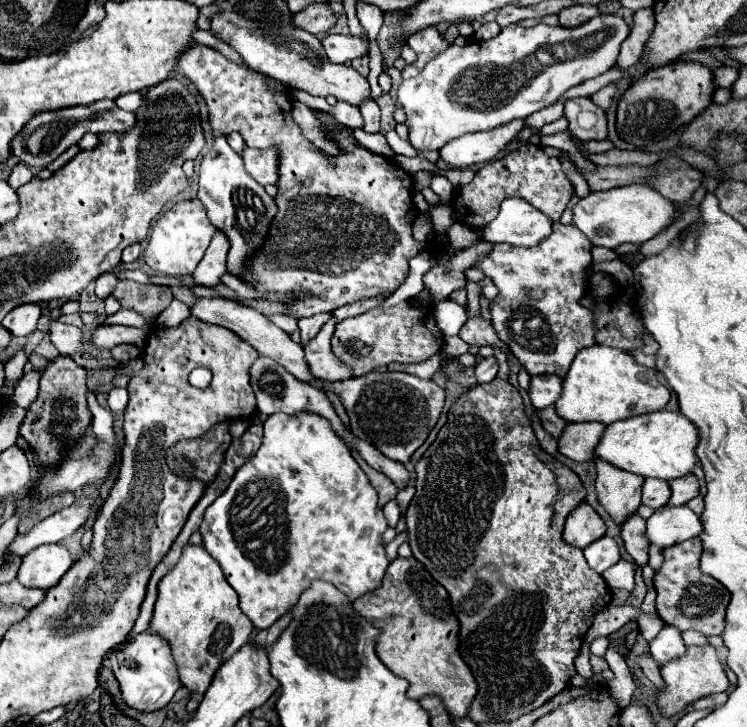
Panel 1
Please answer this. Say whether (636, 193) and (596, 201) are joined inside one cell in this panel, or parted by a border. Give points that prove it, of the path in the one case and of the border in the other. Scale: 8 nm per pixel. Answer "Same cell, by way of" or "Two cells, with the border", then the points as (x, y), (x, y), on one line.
Same cell, by way of (615, 196)

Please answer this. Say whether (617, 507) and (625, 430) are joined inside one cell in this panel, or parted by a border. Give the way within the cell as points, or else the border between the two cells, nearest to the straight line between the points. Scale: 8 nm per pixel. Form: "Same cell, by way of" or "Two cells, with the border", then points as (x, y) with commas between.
Two cells, with the border (596, 457), (610, 462), (613, 466), (618, 466), (621, 470), (626, 470), (645, 478)

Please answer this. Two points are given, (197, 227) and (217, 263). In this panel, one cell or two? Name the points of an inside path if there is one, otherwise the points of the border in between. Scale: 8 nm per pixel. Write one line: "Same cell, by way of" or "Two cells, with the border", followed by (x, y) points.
Two cells, with the border (192, 275), (198, 268), (199, 262), (203, 259), (215, 229)

